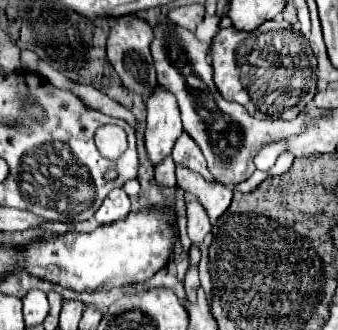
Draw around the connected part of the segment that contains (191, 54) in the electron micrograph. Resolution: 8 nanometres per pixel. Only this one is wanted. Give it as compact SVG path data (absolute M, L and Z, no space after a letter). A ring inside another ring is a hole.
M172 22L154 28L152 56L158 72L158 84L176 96L182 112L184 130L200 146L214 180L222 182L228 188L234 188L236 184L248 178L246 168L248 162L252 160L250 152L254 152L254 148L261 144L260 140L264 143L273 142L284 136L300 134L304 131L304 120L302 118L294 118L292 122L280 118L256 120L248 116L246 108L242 108L240 104L224 100L218 88L214 86L212 66L206 62L206 54L208 54L208 46L200 44L192 32Z

